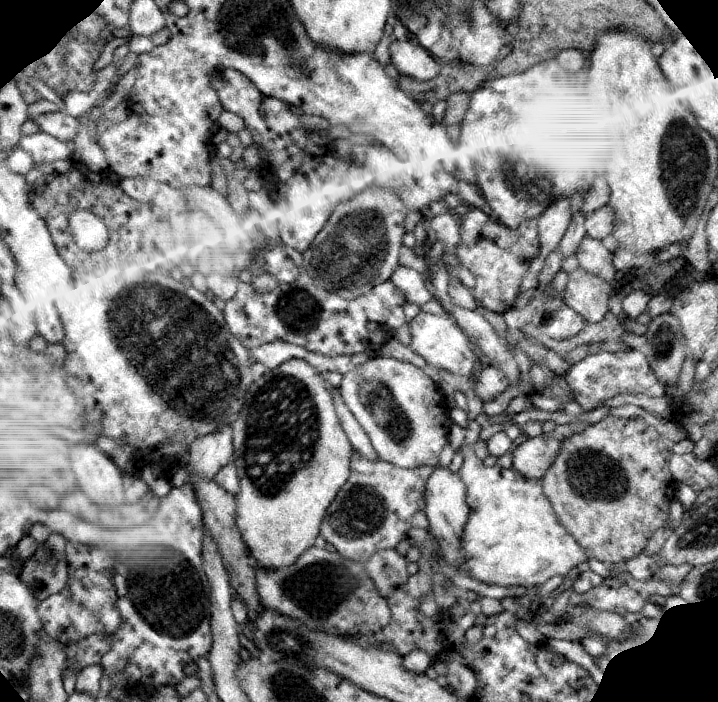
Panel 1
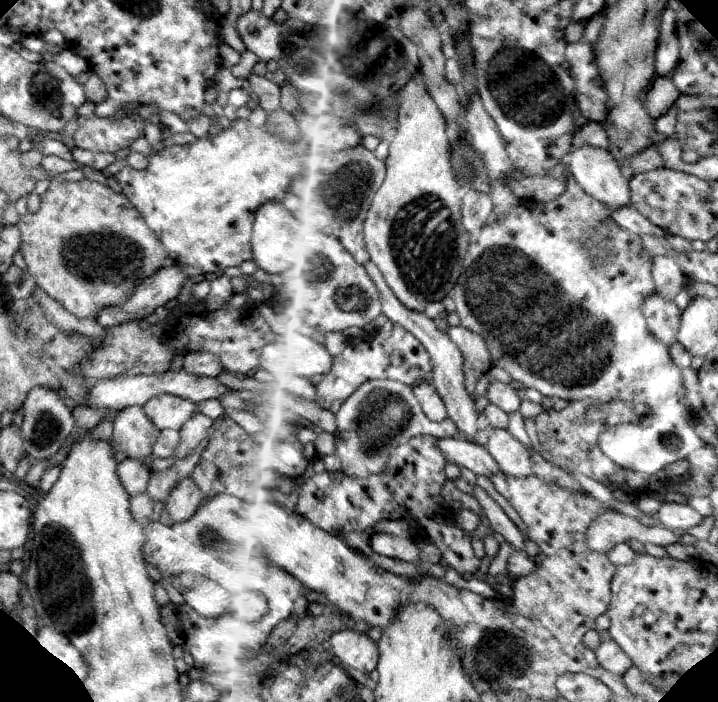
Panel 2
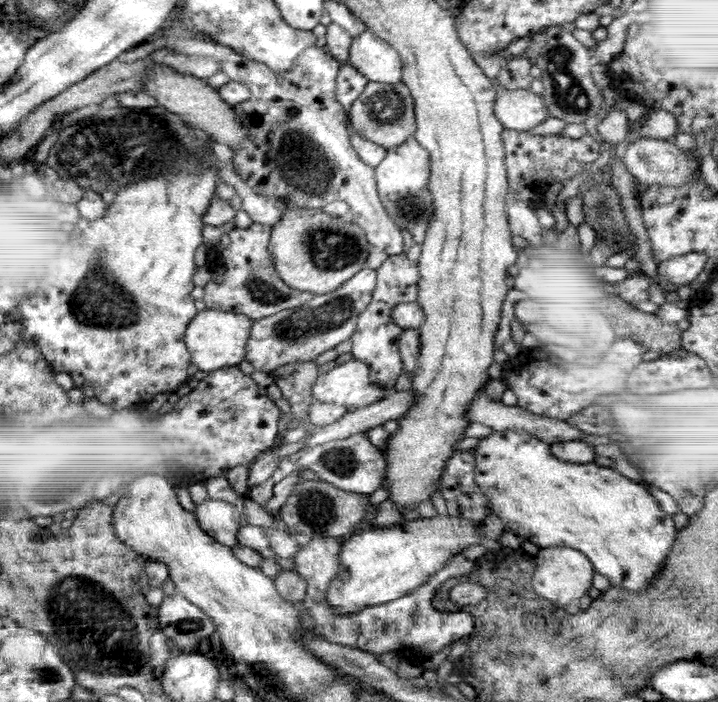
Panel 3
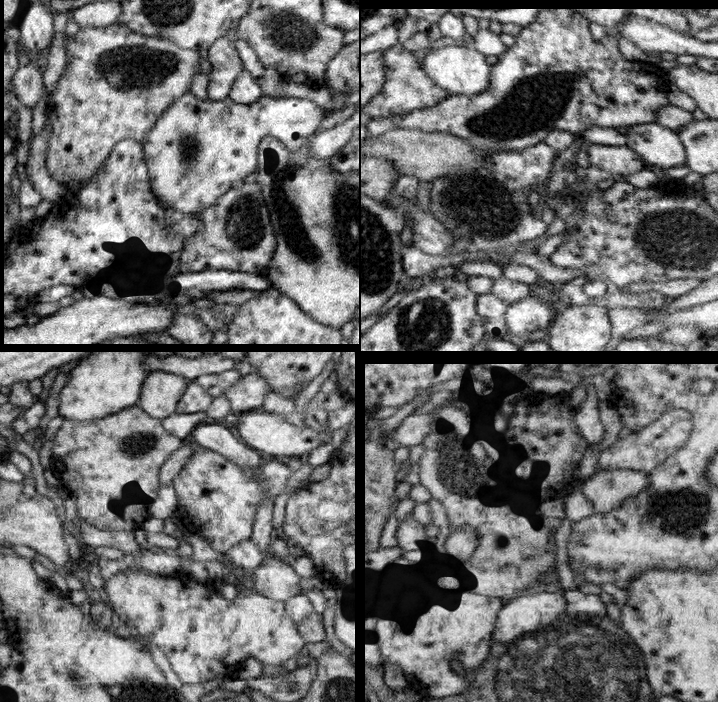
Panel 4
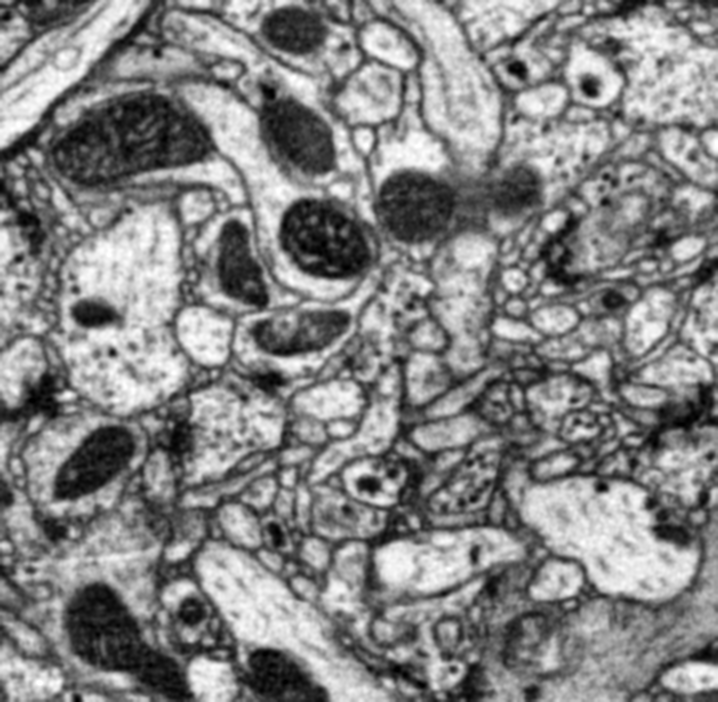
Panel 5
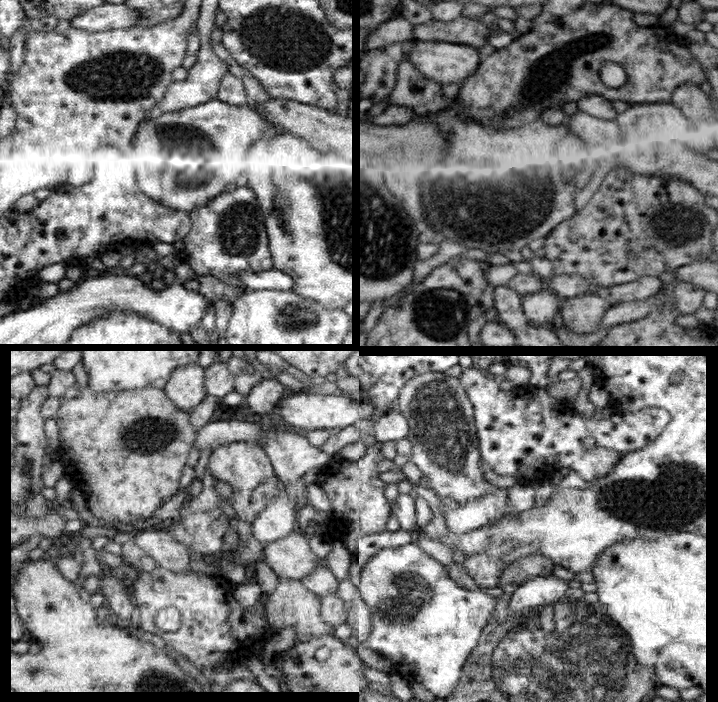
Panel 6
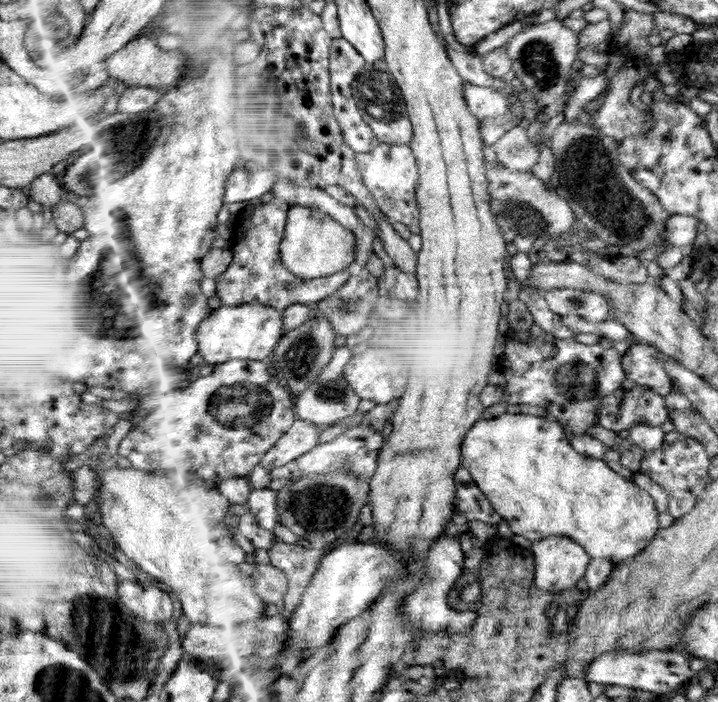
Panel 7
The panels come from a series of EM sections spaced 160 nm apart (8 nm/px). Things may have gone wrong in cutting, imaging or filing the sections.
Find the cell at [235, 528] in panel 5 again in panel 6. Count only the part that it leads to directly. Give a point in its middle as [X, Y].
[292, 558]

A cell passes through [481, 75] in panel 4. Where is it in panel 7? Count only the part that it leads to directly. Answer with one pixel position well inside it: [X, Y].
[357, 22]

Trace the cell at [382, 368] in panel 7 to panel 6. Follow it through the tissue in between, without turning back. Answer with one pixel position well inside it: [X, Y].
[311, 410]

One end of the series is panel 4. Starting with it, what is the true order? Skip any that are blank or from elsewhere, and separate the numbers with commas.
4, 6, 1, 2, 5, 3, 7

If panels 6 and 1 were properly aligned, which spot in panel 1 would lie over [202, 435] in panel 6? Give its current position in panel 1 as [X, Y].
[549, 424]

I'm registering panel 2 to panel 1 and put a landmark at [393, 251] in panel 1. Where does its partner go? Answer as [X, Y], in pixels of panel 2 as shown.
[335, 434]

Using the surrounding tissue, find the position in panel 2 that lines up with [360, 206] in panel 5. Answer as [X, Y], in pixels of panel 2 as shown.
[460, 243]

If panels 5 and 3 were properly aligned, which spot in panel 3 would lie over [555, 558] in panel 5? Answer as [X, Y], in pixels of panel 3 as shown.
[557, 551]

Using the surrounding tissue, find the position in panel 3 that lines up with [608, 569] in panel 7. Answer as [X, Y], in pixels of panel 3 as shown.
[618, 574]

